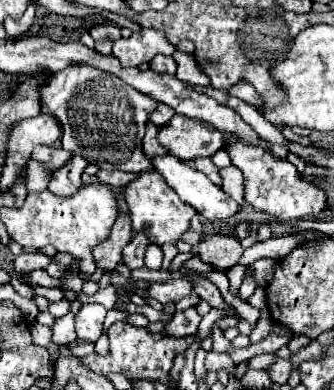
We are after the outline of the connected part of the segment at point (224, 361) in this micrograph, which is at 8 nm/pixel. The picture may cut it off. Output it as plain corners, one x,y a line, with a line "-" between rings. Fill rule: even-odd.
209,352
207,358
205,358
205,368
207,370
219,370
219,368
225,368
231,372
233,368
233,360
227,356
227,354
217,354
217,352

